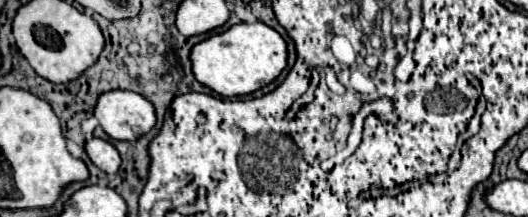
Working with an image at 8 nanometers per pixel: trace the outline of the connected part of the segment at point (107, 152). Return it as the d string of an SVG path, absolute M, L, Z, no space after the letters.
M91 137L85 141L85 153L89 155L89 159L105 173L117 173L119 165L121 165L121 157L117 153L117 149L99 137Z

